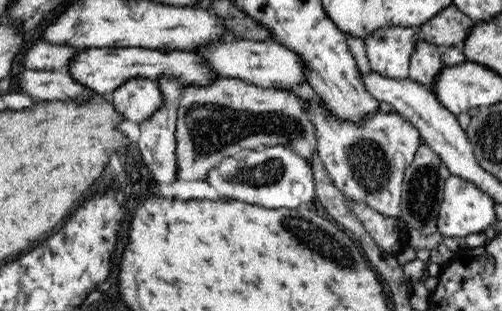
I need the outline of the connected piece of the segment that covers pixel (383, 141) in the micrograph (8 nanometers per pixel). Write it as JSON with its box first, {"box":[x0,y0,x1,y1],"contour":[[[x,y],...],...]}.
{"box":[307,101,422,217],"contour":[[[308,101],[308,110],[307,114],[309,114],[309,118],[313,120],[313,126],[315,126],[315,131],[318,140],[318,155],[322,159],[323,165],[325,169],[329,172],[329,177],[331,177],[333,185],[341,191],[343,197],[346,200],[353,200],[355,202],[365,202],[369,207],[371,207],[374,211],[381,213],[387,217],[400,217],[401,215],[401,208],[400,208],[400,201],[402,196],[402,181],[404,179],[405,170],[411,163],[413,163],[413,159],[415,159],[415,154],[422,143],[422,136],[420,135],[420,131],[413,126],[413,124],[408,120],[405,119],[401,114],[398,114],[395,111],[391,112],[383,112],[383,111],[375,111],[373,115],[369,115],[365,121],[361,121],[361,123],[347,123],[346,121],[341,121],[332,111],[322,110],[320,105],[316,105],[313,102]]]}

